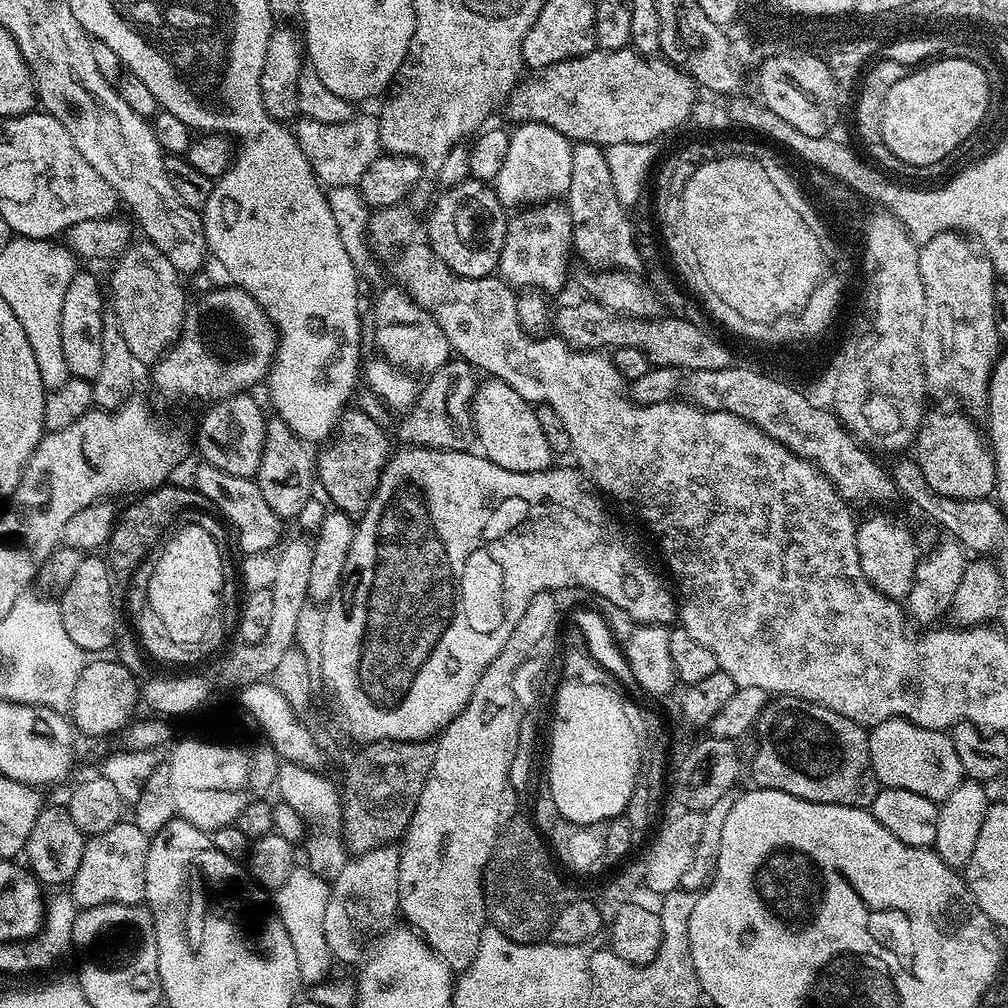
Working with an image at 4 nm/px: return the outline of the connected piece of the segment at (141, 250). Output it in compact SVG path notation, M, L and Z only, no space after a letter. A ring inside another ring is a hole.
M139 242L132 248L127 248L117 257L115 268L110 276L110 306L112 314L122 331L122 338L134 355L139 365L151 366L156 363L171 348L180 336L181 326L184 324L184 316L187 312L188 297L182 286L181 273L174 270L174 266L167 261L166 256L153 244Z

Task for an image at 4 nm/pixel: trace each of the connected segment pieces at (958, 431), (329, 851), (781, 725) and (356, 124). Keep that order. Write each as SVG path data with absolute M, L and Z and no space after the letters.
M944 408L925 411L924 420L916 435L914 459L921 468L922 478L926 480L933 492L954 499L989 499L996 490L996 463L992 449L985 433L976 429L976 424L963 411L947 412Z
M283 761L276 772L275 789L279 799L292 807L308 823L310 831L306 836L306 866L312 873L331 882L342 874L348 861L348 854L342 838L342 804L337 785L334 785L320 772Z
M772 698L756 720L754 736L760 739L752 756L751 783L755 787L782 790L794 798L815 804L871 809L878 791L878 781L870 762L868 732L850 718L842 718L842 714L834 714L834 710L809 700Z
M359 113L345 123L320 123L301 117L295 121L292 129L299 148L310 162L312 172L325 187L357 185L362 174L382 152L378 117L373 113Z

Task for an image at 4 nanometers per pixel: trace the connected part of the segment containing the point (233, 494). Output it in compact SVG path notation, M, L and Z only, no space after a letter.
M201 463L199 467L194 487L207 498L213 509L216 507L236 527L236 540L240 543L242 553L259 556L272 550L272 547L275 549L281 543L282 521L274 510L270 510L270 506L266 506L266 498L262 498L262 490L258 490L255 479L226 474L212 464Z

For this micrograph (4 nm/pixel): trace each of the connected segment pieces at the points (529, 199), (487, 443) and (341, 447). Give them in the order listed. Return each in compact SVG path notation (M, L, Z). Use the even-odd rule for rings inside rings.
M521 123L510 132L510 150L506 162L498 170L494 181L496 197L505 209L516 210L521 206L539 206L547 201L567 197L570 190L573 141L548 124Z
M488 378L477 387L472 399L472 425L476 431L476 444L479 451L487 460L502 466L502 470L511 472L547 472L553 467L554 457L550 450L550 442L546 434L542 434L542 426L536 417L536 408L518 394L506 382L495 378Z
M348 410L340 417L340 423L336 425L334 435L327 441L326 447L329 452L318 460L318 484L324 487L324 492L328 495L328 500L333 509L344 512L348 517L359 518L364 515L364 511L370 506L370 502L376 493L376 487L380 481L380 475L384 472L384 465L389 459L388 436L380 429L380 422L367 415L361 410Z

